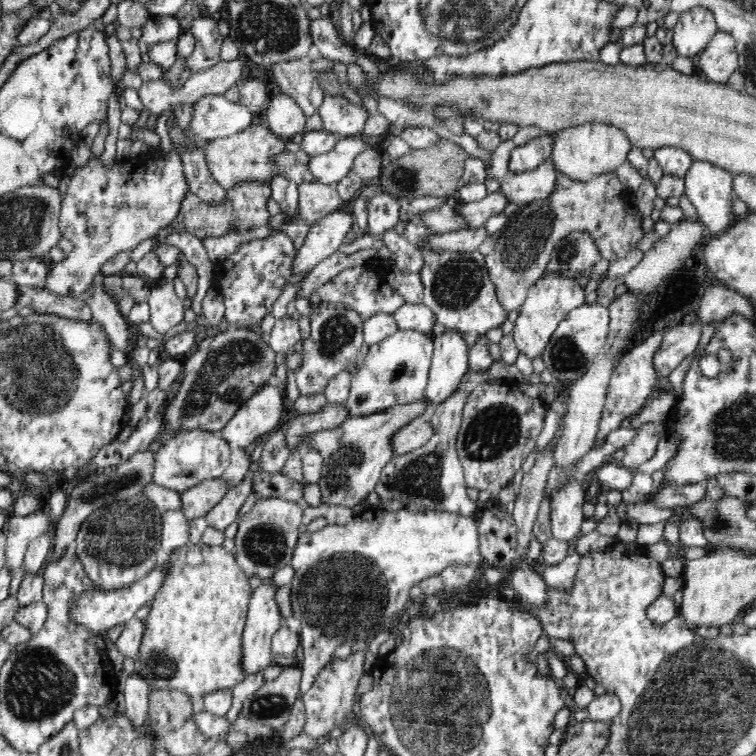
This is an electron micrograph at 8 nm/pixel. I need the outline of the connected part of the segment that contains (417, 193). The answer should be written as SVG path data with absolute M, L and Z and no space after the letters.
M440 138L436 144L429 146L426 149L411 149L409 153L406 153L397 160L386 160L377 184L379 190L398 198L399 203L401 201L410 202L410 199L412 198L419 199L424 196L445 198L446 200L453 202L457 200L459 187L461 186L462 173L465 167L465 160L468 157L469 154L462 146L449 139Z

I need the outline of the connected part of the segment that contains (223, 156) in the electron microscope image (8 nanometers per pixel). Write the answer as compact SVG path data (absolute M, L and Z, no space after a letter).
M261 119L256 120L250 127L246 128L244 132L228 136L226 138L218 138L211 140L208 145L205 146L203 153L205 154L206 164L212 178L225 189L230 188L236 182L244 179L265 179L272 178L273 170L271 170L271 159L272 155L275 155L278 151L284 149L284 143L286 140L282 139L271 133L267 129L266 125Z

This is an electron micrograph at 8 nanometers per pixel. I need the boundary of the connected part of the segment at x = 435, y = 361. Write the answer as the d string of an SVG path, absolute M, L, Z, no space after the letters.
M445 327L442 333L431 335L433 357L424 394L424 400L431 410L454 394L468 370L469 348L462 333L458 329Z

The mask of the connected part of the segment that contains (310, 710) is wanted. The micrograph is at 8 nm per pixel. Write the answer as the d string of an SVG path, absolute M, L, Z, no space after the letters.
M365 650L351 653L344 660L331 659L328 666L325 666L318 676L317 682L310 687L310 690L301 694L305 704L305 722L301 731L304 736L320 738L332 728L340 726L347 716L355 712L357 708L356 690L365 674L362 666L364 652Z

